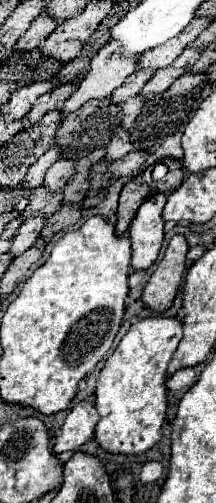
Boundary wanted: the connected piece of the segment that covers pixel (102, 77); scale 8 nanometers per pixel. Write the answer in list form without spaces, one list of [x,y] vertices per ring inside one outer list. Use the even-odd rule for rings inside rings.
[[[106,43],[92,59],[84,79],[78,83],[76,91],[64,101],[62,115],[68,115],[92,99],[106,99],[110,93],[124,83],[138,67],[138,57],[122,59],[116,43]]]

